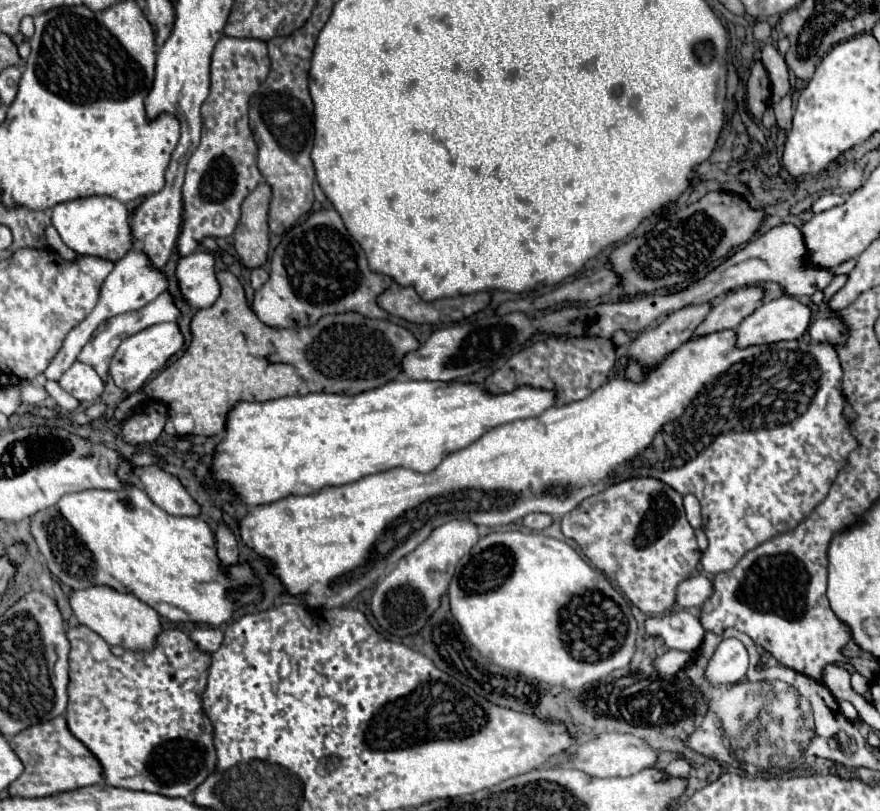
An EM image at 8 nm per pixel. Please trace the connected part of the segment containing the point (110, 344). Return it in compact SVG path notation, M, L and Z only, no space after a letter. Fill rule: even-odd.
M160 294L160 296L158 296L156 300L152 300L150 304L142 306L142 308L134 310L134 312L118 314L118 316L106 320L104 324L100 324L100 326L94 330L94 334L90 336L90 340L86 342L86 346L82 348L82 352L78 354L78 362L84 362L84 364L92 366L92 368L100 374L100 378L106 380L110 360L112 360L116 348L118 348L120 342L122 342L120 336L132 336L132 334L136 334L136 332L148 328L148 326L154 326L154 324L160 324L160 322L174 322L174 320L178 320L178 318L180 318L180 310L178 310L178 306L174 304L174 296L172 296L172 294Z

